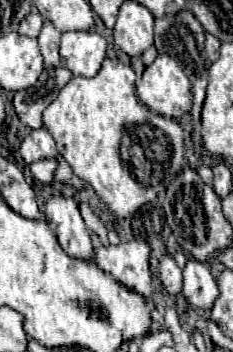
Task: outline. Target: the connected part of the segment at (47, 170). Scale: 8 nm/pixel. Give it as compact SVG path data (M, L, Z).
M46 159L46 161L40 161L40 163L32 163L30 169L32 169L32 177L36 181L40 181L42 185L50 185L50 183L54 183L58 159Z

